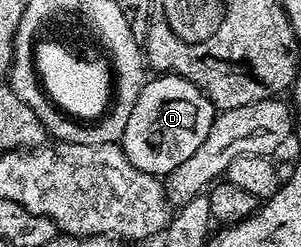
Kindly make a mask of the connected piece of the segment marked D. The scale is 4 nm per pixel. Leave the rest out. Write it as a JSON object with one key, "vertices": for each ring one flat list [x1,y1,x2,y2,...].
{"vertices":[[157,74,146,79,141,87,135,106,131,106,131,118,127,118,127,130,123,130,123,138,119,143,125,149,127,158,135,166,139,166,139,170,164,178,171,170,175,170,175,166,183,166,183,161,191,158,191,154,195,154,195,150,203,146,203,138,207,138,211,131,214,115,213,104,203,94,203,90,199,90,199,86,187,82,187,78,182,76]]}

